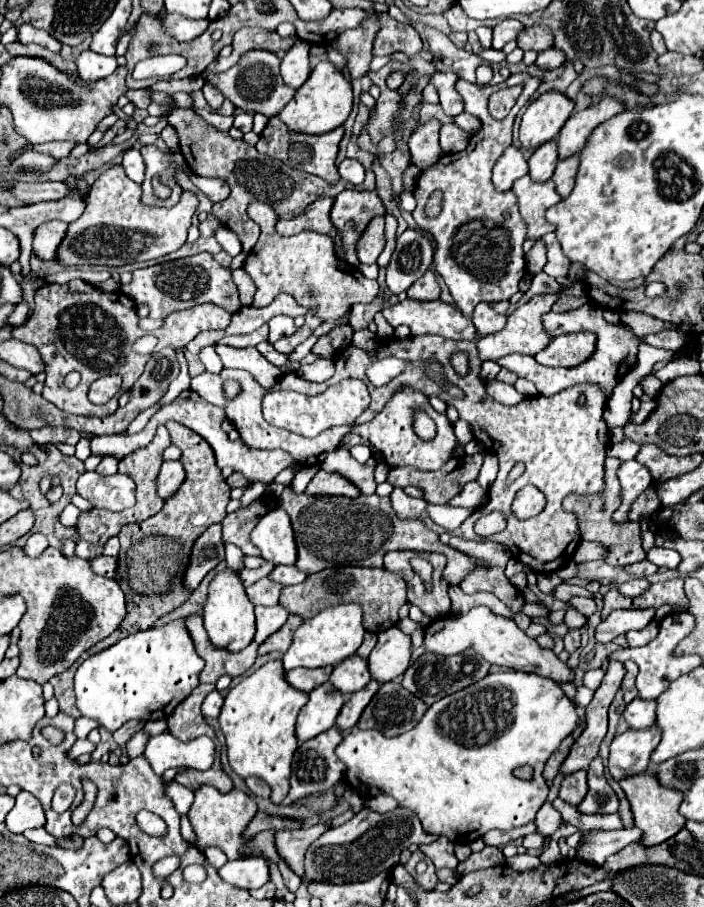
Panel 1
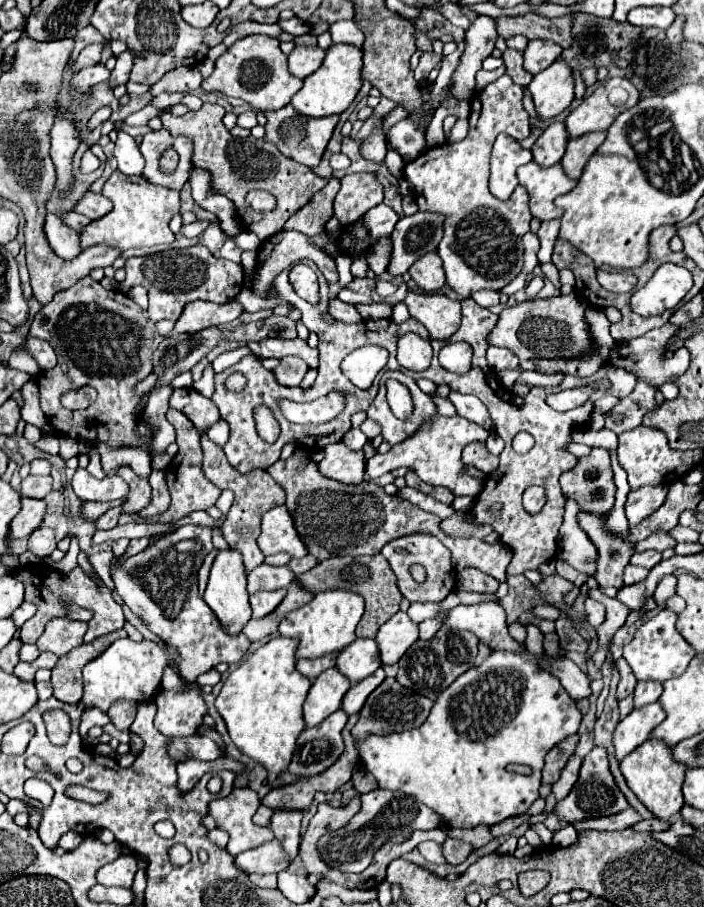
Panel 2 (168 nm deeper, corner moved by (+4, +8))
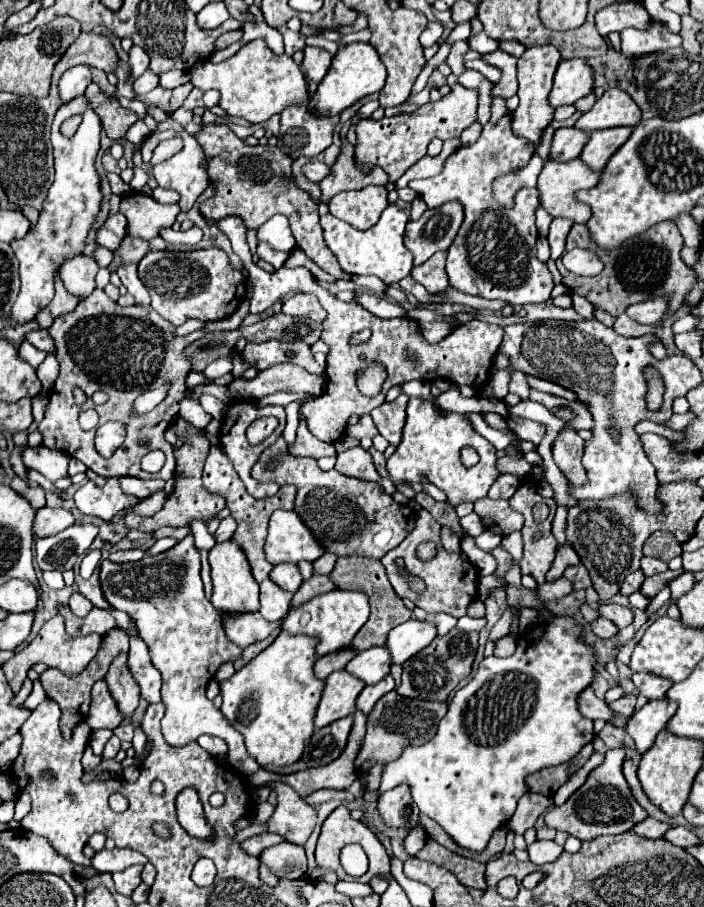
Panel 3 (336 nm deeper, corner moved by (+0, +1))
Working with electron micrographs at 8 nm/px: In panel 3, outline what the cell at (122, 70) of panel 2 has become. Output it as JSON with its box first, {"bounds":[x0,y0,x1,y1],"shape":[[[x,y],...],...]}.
{"bounds":[130,46,148,80],"shape":[[[140,46],[130,48],[130,68],[132,68],[132,80],[136,80],[146,68],[148,68],[148,54]]]}

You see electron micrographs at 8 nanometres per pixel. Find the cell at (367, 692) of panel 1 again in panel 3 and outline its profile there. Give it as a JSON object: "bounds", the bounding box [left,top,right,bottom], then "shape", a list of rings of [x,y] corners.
{"bounds":[356,674,394,714],"shape":[[[388,674],[388,676],[382,678],[380,682],[370,684],[370,686],[366,686],[366,688],[360,692],[360,696],[358,696],[358,700],[356,700],[356,708],[362,710],[364,714],[370,714],[372,708],[374,708],[374,704],[376,704],[386,692],[390,692],[390,690],[394,690],[394,680],[392,680],[392,676]]]}

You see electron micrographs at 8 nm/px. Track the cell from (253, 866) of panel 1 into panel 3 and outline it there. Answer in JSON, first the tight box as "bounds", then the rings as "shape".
{"bounds":[260,842,306,880],"shape":[[[280,842],[264,854],[260,854],[260,862],[264,862],[278,878],[290,878],[298,880],[306,876],[306,854],[304,848],[290,842]]]}

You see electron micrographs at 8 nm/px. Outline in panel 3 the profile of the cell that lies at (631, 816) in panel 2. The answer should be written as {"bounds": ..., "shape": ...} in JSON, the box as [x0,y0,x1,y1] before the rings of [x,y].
{"bounds":[632,818,674,838],"shape":[[[646,818],[644,822],[640,822],[640,826],[632,828],[636,834],[644,834],[646,838],[664,838],[664,834],[674,828],[674,824],[664,824],[664,822],[658,822],[654,818]]]}

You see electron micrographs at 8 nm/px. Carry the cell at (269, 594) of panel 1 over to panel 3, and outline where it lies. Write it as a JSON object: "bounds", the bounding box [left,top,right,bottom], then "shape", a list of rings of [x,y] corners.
{"bounds":[270,562,302,592],"shape":[[[282,562],[282,564],[276,564],[272,568],[272,574],[270,578],[284,590],[288,592],[296,592],[302,584],[302,574],[298,570],[298,564],[294,562]]]}

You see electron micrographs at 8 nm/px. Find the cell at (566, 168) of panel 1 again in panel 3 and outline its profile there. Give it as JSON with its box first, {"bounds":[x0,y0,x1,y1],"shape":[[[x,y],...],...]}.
{"bounds":[580,126,632,170],"shape":[[[618,126],[618,128],[592,132],[588,144],[584,146],[580,154],[582,162],[588,164],[592,170],[604,170],[610,156],[630,138],[630,134],[632,134],[630,126]]]}

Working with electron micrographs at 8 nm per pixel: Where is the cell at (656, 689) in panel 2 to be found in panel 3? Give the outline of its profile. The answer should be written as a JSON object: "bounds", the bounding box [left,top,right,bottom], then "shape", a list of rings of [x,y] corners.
{"bounds":[632,672,672,700],"shape":[[[634,672],[632,674],[632,682],[636,684],[638,692],[642,696],[646,696],[648,700],[660,700],[660,698],[664,698],[668,688],[672,686],[670,678],[662,678],[662,676],[650,674],[650,672]]]}

